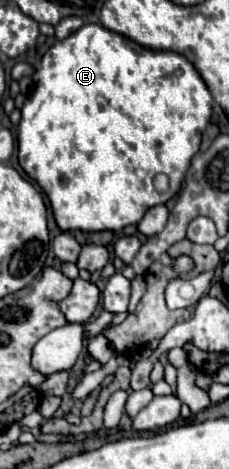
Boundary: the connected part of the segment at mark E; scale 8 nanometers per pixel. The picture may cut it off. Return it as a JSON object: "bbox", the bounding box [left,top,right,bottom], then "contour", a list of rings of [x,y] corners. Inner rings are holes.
{"bbox":[17,23,213,233],"contour":[[[89,23],[89,25],[83,25],[79,31],[75,31],[73,35],[69,35],[67,39],[57,41],[43,55],[41,65],[37,67],[37,71],[33,75],[33,91],[21,109],[21,121],[19,121],[19,135],[17,135],[19,165],[47,193],[47,197],[51,201],[53,217],[61,231],[87,231],[87,233],[89,231],[121,231],[125,225],[137,225],[147,209],[151,209],[155,205],[163,205],[177,195],[177,191],[181,189],[183,177],[191,165],[191,157],[199,151],[201,135],[211,119],[211,109],[213,109],[213,97],[207,89],[207,83],[183,55],[171,53],[171,51],[145,49],[145,47],[137,45],[135,41],[105,29],[103,25]],[[157,173],[165,173],[171,179],[169,191],[165,191],[165,193],[155,191],[153,179]]]}

